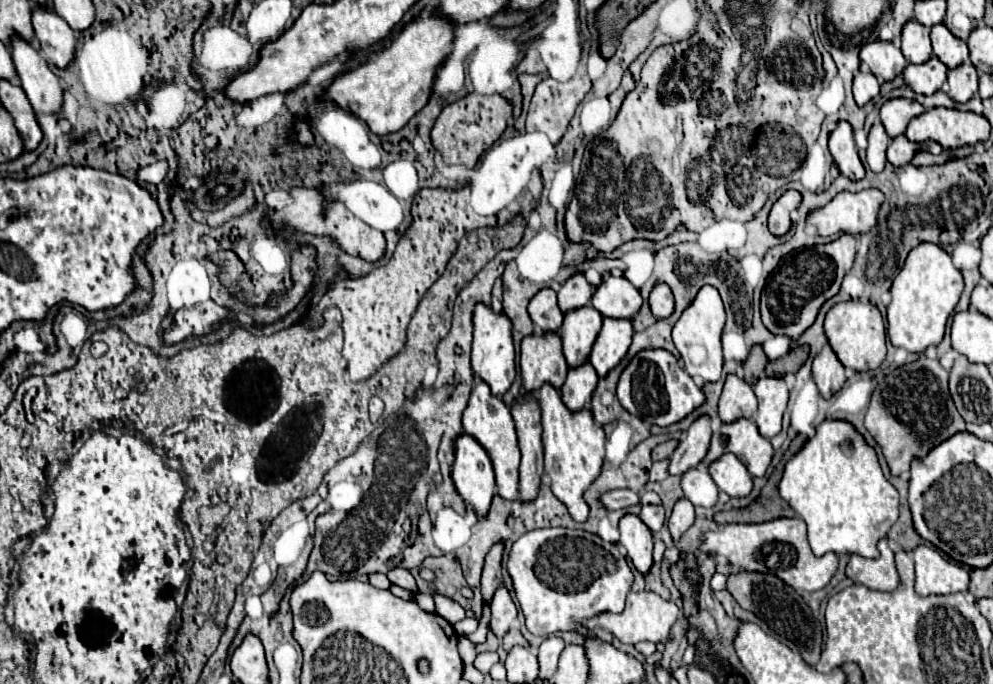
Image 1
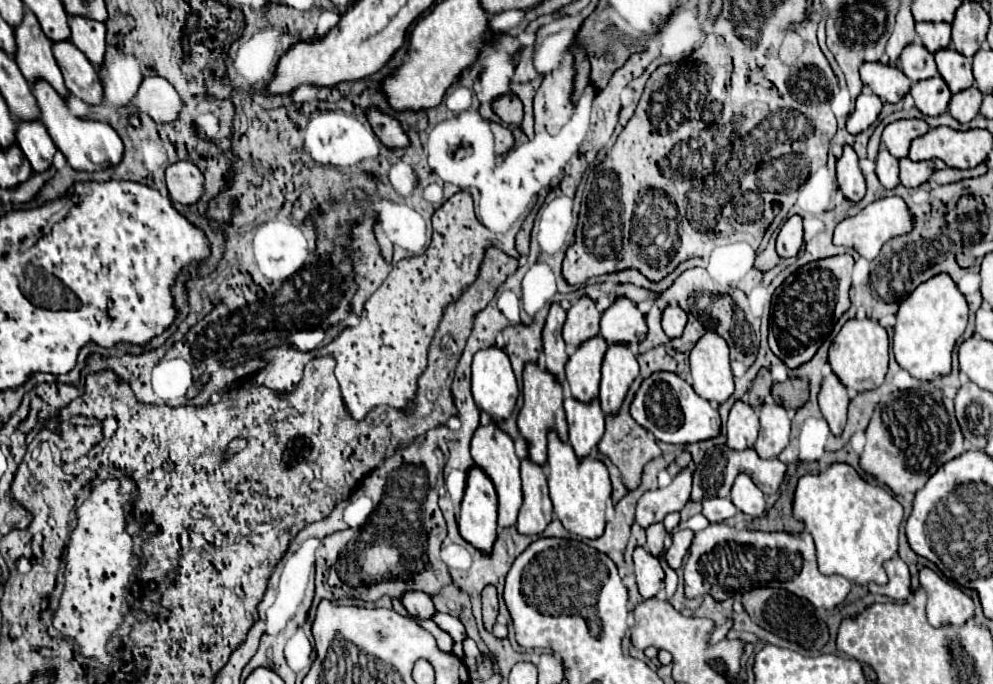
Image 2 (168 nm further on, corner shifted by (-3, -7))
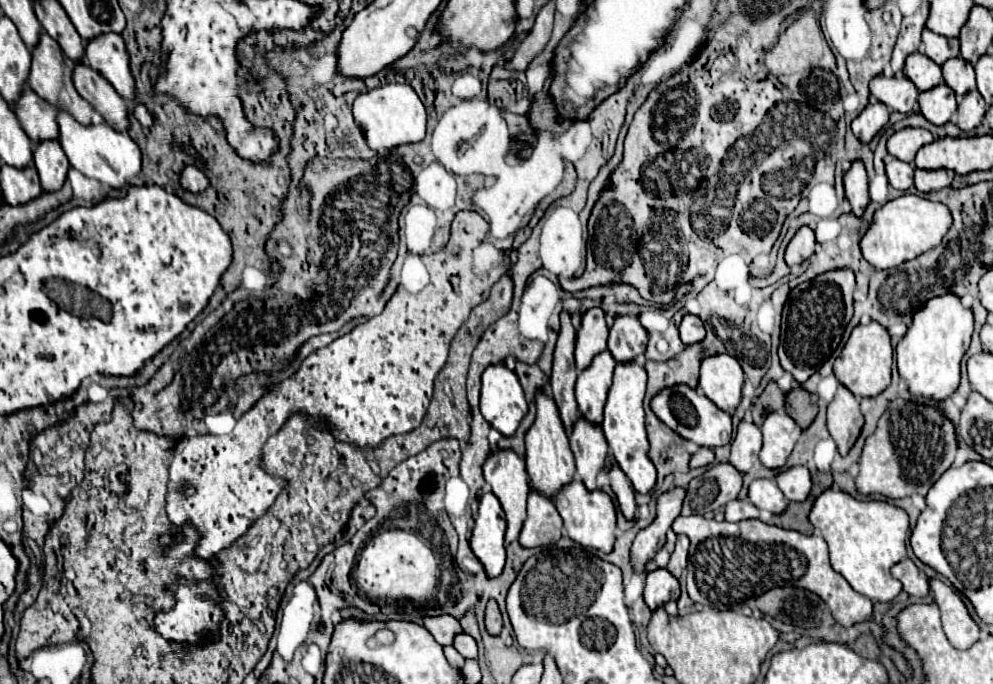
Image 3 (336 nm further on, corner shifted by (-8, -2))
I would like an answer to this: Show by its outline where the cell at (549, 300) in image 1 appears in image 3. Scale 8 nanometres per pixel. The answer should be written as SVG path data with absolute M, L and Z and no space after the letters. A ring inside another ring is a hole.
M561 312L561 330L557 338L557 346L553 352L553 370L551 370L551 392L559 406L559 414L563 418L563 424L567 432L571 432L571 426L575 418L579 416L577 400L573 394L577 370L573 360L573 348L575 348L575 328L571 324L569 312Z

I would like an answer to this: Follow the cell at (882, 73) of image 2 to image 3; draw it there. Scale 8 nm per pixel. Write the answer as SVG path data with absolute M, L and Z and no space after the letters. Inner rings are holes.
M879 74L871 80L869 88L871 94L875 94L879 102L887 104L889 110L897 110L905 114L913 110L919 96L917 86L903 74L897 74L893 78L885 78L883 74Z

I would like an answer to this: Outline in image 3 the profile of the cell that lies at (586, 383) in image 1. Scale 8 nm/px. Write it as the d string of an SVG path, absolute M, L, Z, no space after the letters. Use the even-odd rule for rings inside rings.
M579 414L569 434L569 442L575 454L577 476L583 480L583 484L589 490L595 490L597 488L595 478L601 472L603 458L607 456L607 450L609 450L601 424L595 424Z

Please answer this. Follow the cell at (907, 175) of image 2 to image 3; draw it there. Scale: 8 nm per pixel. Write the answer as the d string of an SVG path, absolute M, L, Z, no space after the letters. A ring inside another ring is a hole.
M915 168L915 188L919 192L929 192L929 190L941 190L945 186L951 184L955 172L947 170L947 168L939 168L939 170L923 170L923 168Z

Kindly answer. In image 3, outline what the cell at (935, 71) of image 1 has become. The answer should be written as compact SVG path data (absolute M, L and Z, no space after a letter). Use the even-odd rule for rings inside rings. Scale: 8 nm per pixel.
M939 84L939 86L919 94L919 106L921 106L921 114L931 124L941 126L941 124L949 122L953 112L957 110L955 92L947 84Z

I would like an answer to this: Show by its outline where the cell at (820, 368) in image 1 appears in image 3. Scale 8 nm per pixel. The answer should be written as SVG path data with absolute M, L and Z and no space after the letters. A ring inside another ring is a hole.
M839 384L835 398L827 406L827 428L837 444L837 450L843 456L855 444L861 426L863 416L859 412L859 402L843 384Z

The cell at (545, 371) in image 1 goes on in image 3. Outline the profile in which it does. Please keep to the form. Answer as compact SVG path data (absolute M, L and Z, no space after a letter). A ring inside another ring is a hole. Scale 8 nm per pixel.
M537 390L535 406L537 406L535 422L531 424L531 428L525 434L527 472L531 478L531 486L537 488L541 494L553 498L563 484L567 484L575 478L575 458L573 458L571 444L569 444L569 434L561 422L555 400L545 390Z

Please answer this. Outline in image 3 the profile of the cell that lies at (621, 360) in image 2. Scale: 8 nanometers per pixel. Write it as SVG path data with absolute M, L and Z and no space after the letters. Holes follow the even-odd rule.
M635 360L631 362L619 362L615 366L613 384L609 388L605 414L603 414L603 432L609 444L609 452L619 462L625 476L631 480L633 488L637 492L651 492L657 480L657 472L653 462L647 458L649 442L645 432L645 412L643 412L643 396L645 396L645 382L647 372L643 366L639 366Z

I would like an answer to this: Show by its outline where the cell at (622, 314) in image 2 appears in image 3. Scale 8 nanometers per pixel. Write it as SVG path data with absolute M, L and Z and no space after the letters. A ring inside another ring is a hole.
M615 316L609 330L609 352L617 362L635 360L645 352L649 332L641 326L637 316Z

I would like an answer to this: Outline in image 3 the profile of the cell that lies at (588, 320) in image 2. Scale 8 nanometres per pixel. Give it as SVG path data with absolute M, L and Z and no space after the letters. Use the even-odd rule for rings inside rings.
M589 308L581 318L581 328L575 338L575 362L577 370L589 366L591 358L607 350L607 322L601 308Z

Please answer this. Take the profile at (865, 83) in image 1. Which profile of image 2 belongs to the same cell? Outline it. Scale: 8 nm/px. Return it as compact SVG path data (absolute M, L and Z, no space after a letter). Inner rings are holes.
M860 93L860 97L856 99L856 109L846 123L846 129L852 135L858 135L858 133L866 131L878 119L880 111L882 111L882 101L878 99L878 95Z

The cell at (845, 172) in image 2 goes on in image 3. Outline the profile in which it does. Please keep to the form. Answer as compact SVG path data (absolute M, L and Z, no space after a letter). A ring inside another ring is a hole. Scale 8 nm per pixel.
M855 160L851 168L845 172L845 196L855 214L863 214L865 206L869 204L867 192L867 170L861 160Z

